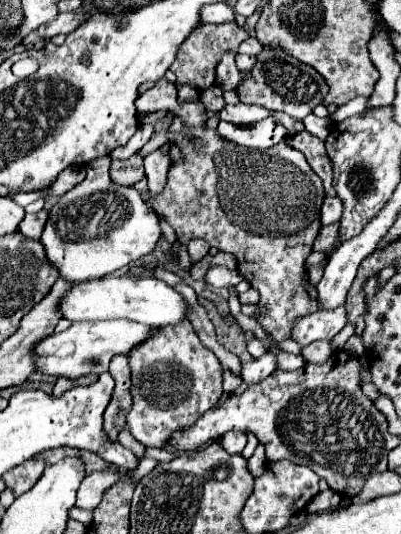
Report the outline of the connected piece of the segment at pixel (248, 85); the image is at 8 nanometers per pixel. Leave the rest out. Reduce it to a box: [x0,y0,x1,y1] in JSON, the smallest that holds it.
[236,47,328,121]

